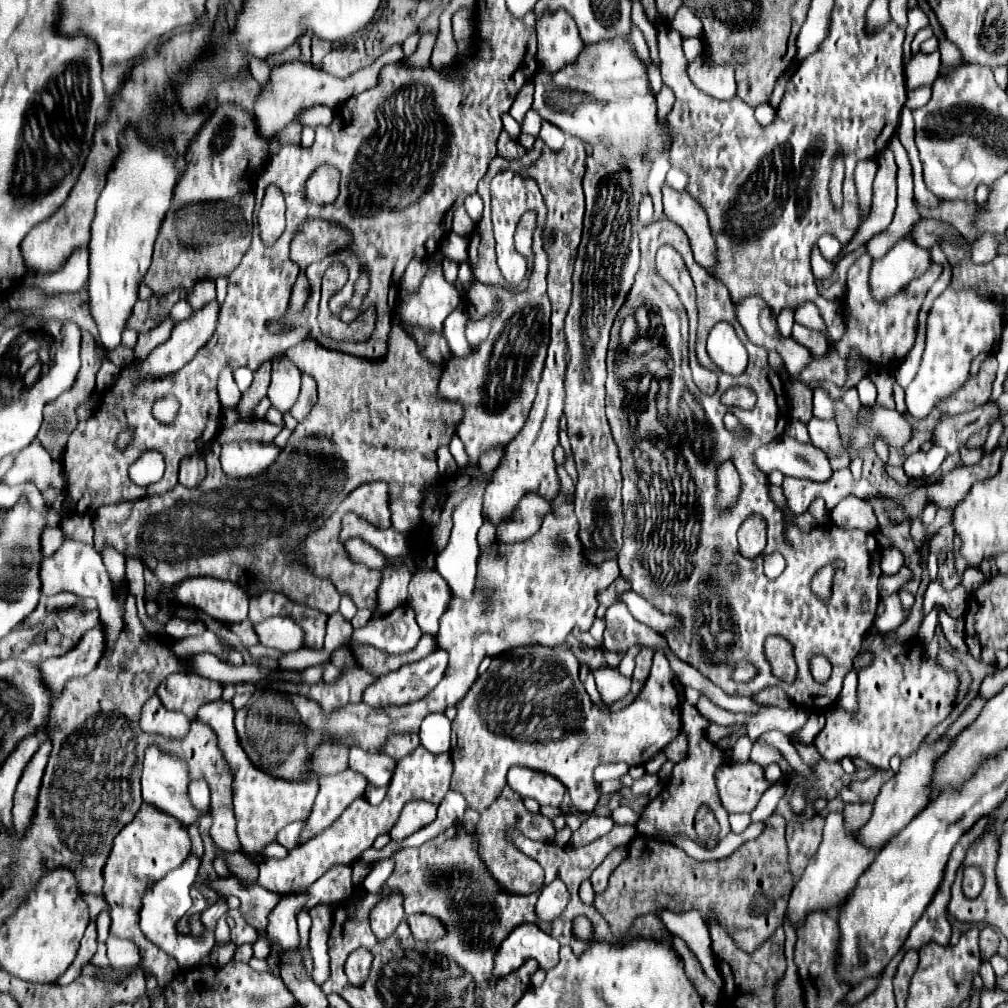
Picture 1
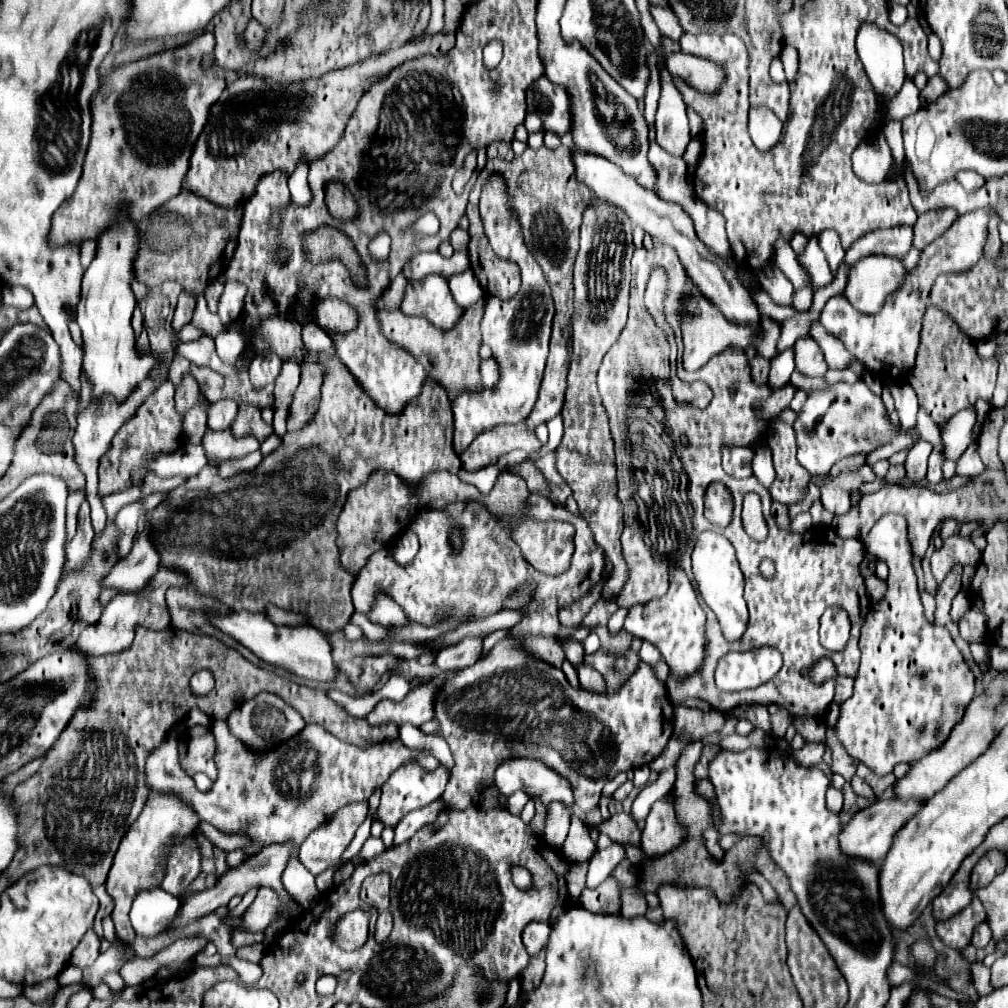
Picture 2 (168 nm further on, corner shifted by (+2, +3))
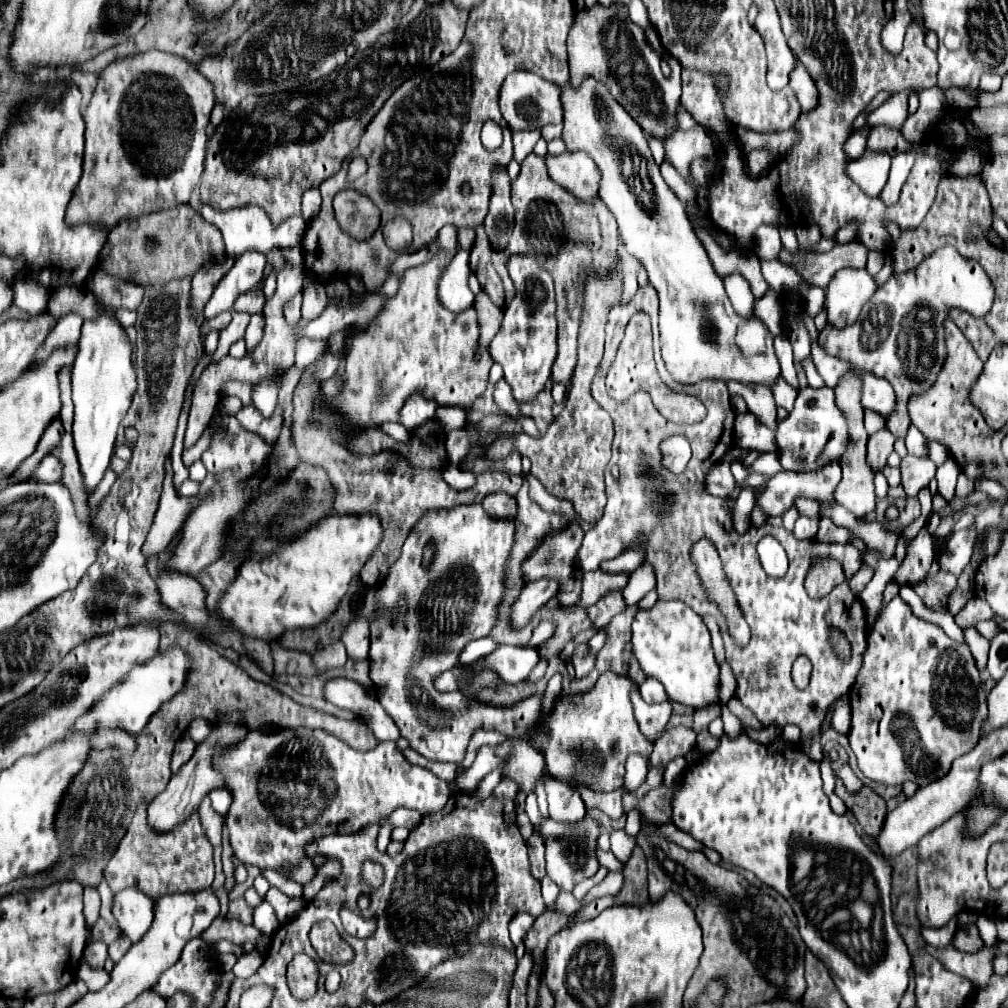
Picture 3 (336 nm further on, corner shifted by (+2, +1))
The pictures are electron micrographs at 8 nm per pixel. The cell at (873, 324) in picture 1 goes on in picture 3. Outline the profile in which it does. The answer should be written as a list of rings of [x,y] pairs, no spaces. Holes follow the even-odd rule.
[[[948,246],[930,254],[918,264],[918,268],[904,274],[892,274],[886,284],[876,290],[852,326],[842,330],[826,326],[818,340],[828,354],[848,360],[878,378],[886,378],[894,386],[896,406],[894,414],[886,416],[886,428],[894,438],[904,438],[910,428],[910,416],[906,410],[910,394],[922,394],[922,390],[928,390],[946,360],[944,322],[948,312],[958,308],[972,316],[986,316],[992,304],[994,286],[982,266],[968,258],[960,258],[960,254]]]

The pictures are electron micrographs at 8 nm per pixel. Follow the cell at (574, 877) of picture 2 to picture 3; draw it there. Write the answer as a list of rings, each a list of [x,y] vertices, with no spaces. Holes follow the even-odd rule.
[[[584,816],[580,822],[570,824],[570,830],[566,830],[566,834],[562,834],[562,838],[548,838],[544,840],[546,846],[546,872],[550,876],[550,880],[564,892],[572,892],[572,888],[582,882],[584,878],[590,878],[598,872],[600,864],[596,858],[596,840],[600,836],[600,824],[590,818]]]

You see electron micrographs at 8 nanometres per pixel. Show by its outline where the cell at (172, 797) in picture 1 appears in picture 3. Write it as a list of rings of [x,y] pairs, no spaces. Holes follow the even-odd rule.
[[[288,728],[270,734],[250,730],[240,744],[218,750],[214,763],[224,774],[226,788],[234,798],[226,814],[226,828],[230,832],[234,856],[242,864],[252,864],[260,870],[288,870],[304,858],[302,846],[308,840],[326,834],[356,834],[404,806],[418,810],[424,816],[434,814],[442,810],[450,798],[450,784],[426,768],[408,764],[394,742],[382,742],[374,750],[358,752],[322,730],[306,730],[304,734]]]

